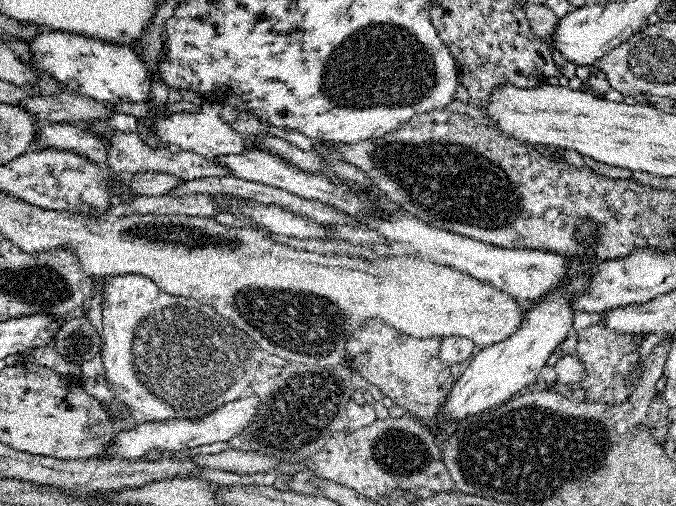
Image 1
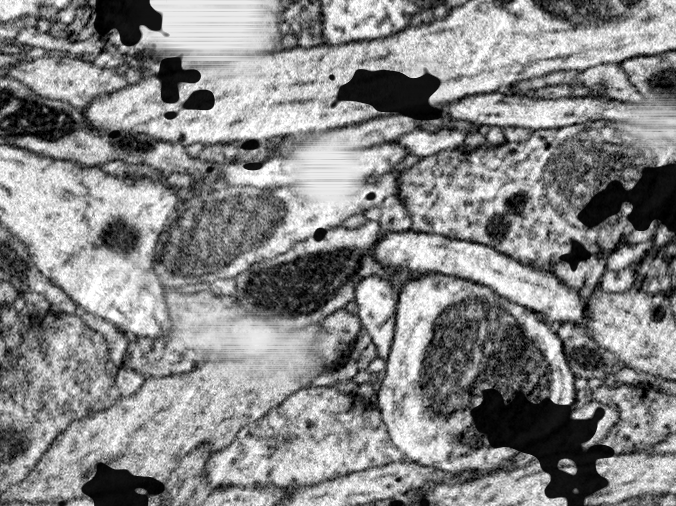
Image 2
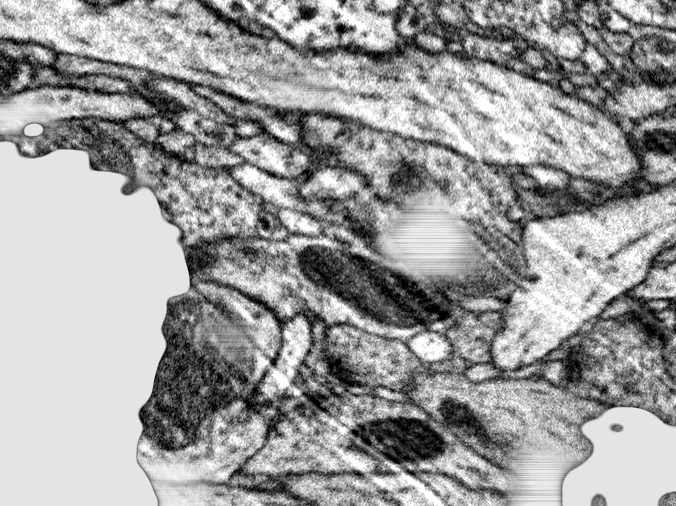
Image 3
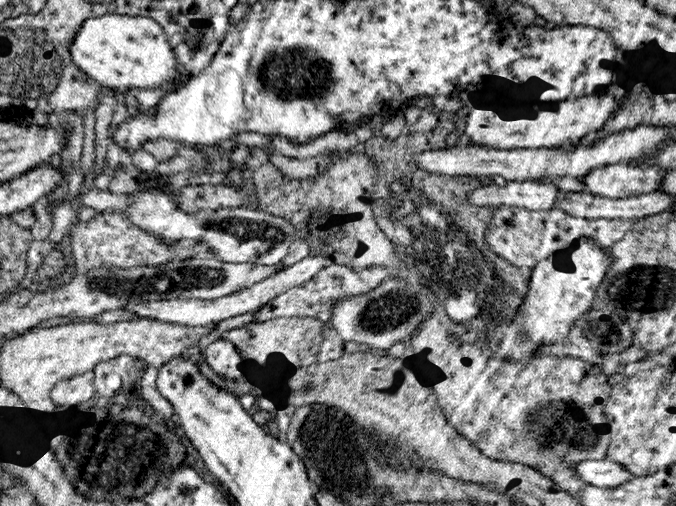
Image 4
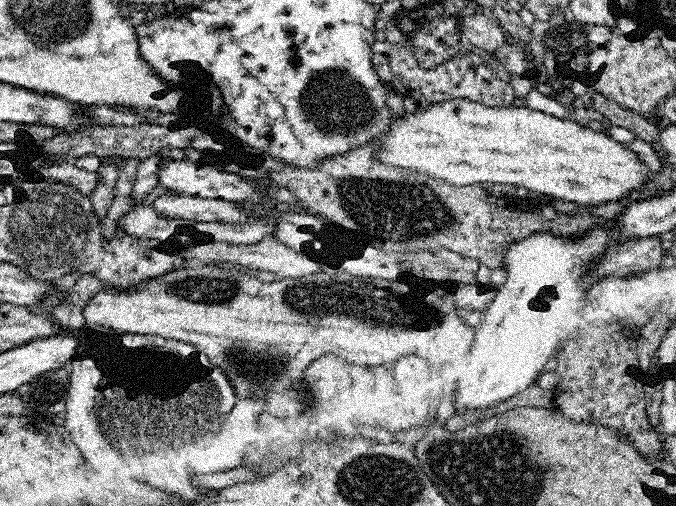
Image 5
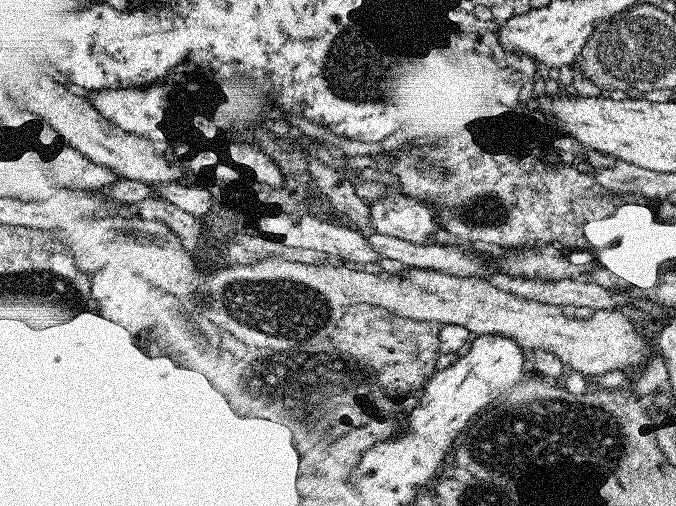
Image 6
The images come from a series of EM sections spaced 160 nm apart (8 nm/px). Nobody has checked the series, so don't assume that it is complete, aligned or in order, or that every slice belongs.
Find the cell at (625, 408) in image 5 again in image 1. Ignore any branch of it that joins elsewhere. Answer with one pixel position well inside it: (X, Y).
(610, 357)

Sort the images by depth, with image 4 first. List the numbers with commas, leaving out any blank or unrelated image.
4, 6, 1, 5, 3, 2

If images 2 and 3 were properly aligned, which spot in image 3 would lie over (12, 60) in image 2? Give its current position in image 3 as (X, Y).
(671, 75)

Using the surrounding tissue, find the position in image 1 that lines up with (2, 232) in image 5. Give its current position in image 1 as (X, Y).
(56, 190)

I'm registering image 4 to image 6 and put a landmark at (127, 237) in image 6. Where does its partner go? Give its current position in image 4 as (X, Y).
(540, 242)

